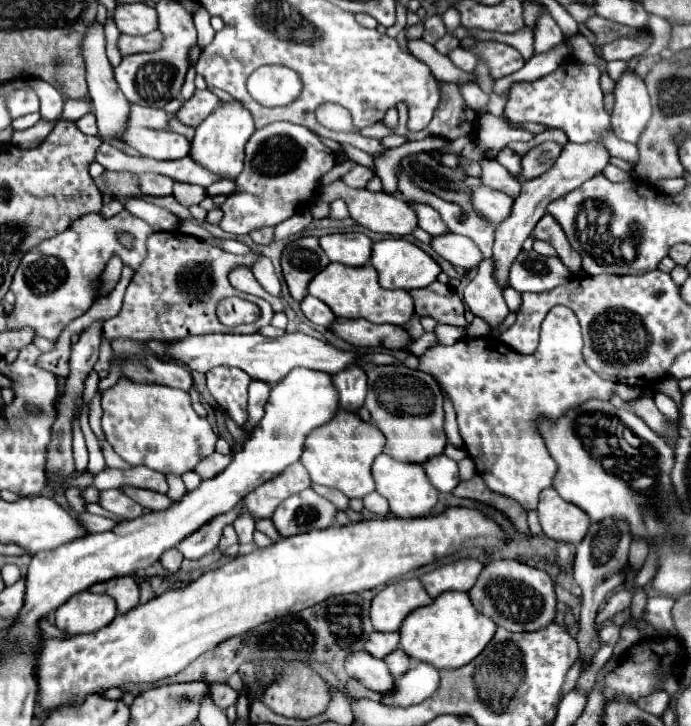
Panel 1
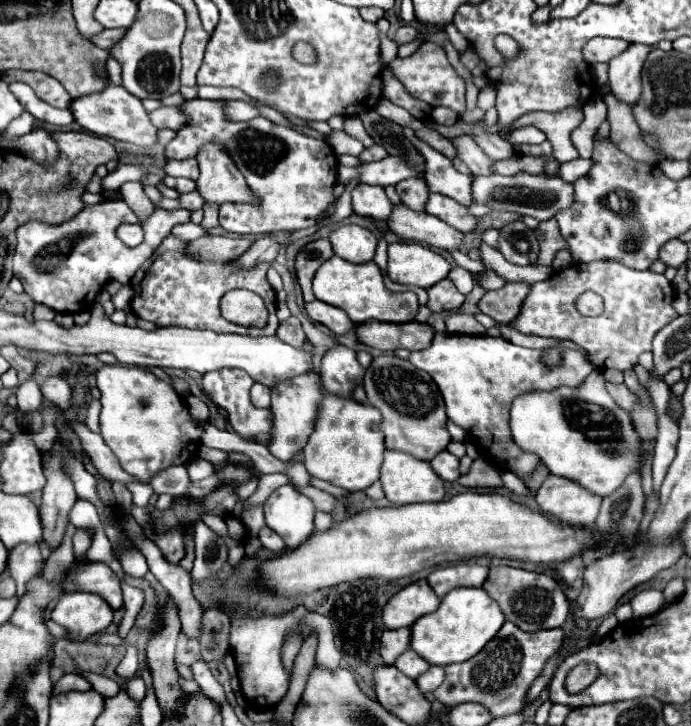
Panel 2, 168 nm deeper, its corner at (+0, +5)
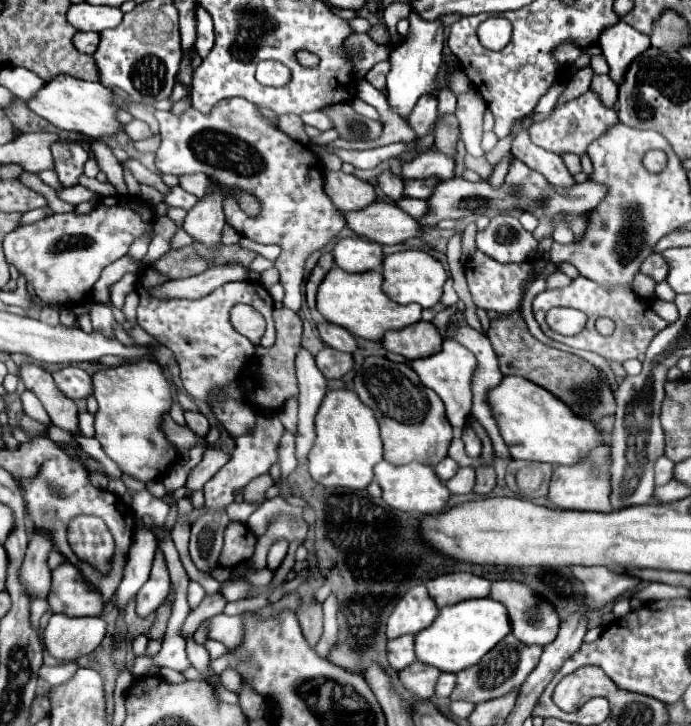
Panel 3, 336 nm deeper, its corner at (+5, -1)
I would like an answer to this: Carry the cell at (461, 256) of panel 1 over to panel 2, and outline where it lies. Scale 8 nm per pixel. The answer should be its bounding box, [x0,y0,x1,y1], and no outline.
[386,203,464,249]

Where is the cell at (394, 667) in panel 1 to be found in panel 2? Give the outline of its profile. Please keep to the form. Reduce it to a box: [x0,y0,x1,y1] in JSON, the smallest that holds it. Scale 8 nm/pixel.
[396,649,430,679]

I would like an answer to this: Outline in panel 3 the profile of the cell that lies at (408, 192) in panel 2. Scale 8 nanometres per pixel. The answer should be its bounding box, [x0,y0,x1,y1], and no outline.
[379,173,403,201]

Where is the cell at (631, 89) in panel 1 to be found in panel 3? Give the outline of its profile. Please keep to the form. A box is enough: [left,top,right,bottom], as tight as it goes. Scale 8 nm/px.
[599,21,651,85]

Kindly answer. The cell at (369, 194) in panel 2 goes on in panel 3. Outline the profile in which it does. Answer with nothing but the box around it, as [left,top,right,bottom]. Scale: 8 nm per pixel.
[325,171,377,211]

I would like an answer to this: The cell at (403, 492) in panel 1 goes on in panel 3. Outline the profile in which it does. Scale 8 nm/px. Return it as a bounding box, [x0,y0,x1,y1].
[373,461,449,515]

